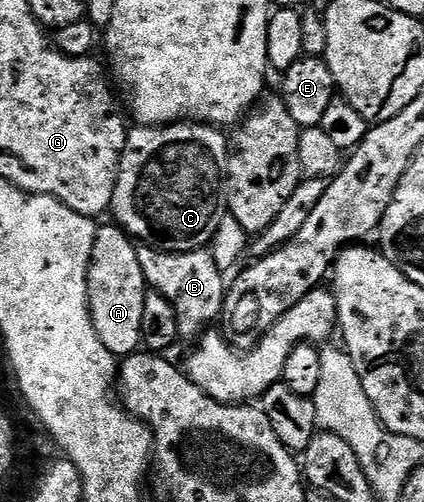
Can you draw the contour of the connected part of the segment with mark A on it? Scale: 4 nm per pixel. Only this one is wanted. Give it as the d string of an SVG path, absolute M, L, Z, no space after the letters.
M100 226L95 233L91 264L87 270L87 300L93 329L101 337L101 345L116 357L126 357L140 350L143 342L141 313L145 313L145 297L149 290L147 278L137 261L139 247L122 227Z

